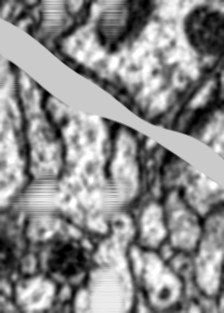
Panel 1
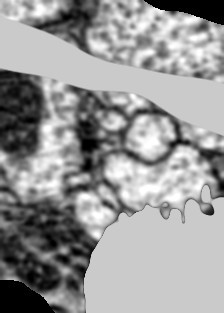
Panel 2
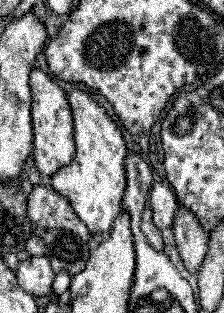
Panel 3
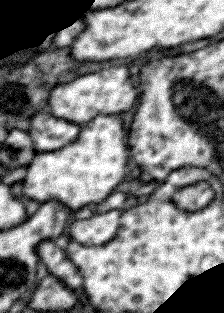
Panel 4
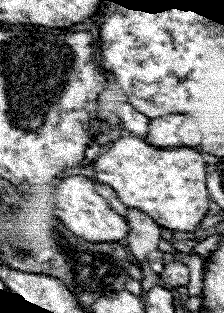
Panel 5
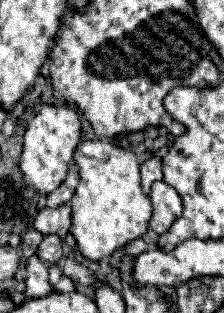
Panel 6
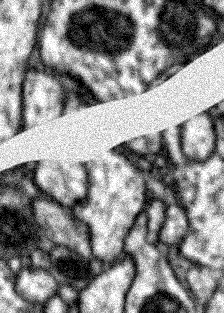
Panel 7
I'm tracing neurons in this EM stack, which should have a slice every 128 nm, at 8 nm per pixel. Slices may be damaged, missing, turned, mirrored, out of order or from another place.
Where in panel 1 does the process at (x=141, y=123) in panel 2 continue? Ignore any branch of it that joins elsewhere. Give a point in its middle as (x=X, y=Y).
(x=153, y=235)

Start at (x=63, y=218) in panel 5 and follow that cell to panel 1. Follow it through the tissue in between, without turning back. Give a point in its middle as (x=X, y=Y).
(x=45, y=148)

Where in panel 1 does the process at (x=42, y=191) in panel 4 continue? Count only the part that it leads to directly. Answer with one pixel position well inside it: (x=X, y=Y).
(x=82, y=197)

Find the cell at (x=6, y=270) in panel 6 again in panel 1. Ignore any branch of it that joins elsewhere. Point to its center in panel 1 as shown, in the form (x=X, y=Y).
(x=36, y=297)

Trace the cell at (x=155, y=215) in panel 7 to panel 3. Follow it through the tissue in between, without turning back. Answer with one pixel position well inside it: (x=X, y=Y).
(x=152, y=233)

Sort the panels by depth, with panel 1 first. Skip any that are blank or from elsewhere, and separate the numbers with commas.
1, 3, 7, 4, 6, 5, 2

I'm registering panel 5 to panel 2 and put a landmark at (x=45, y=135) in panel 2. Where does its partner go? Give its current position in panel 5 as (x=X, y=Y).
(x=58, y=109)

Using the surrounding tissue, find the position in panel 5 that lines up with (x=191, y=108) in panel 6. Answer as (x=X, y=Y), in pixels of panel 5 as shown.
(x=100, y=65)

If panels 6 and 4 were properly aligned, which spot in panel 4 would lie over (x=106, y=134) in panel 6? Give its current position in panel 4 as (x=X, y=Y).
(x=128, y=140)

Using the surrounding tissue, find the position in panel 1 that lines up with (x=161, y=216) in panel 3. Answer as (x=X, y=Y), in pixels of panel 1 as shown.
(x=153, y=231)

